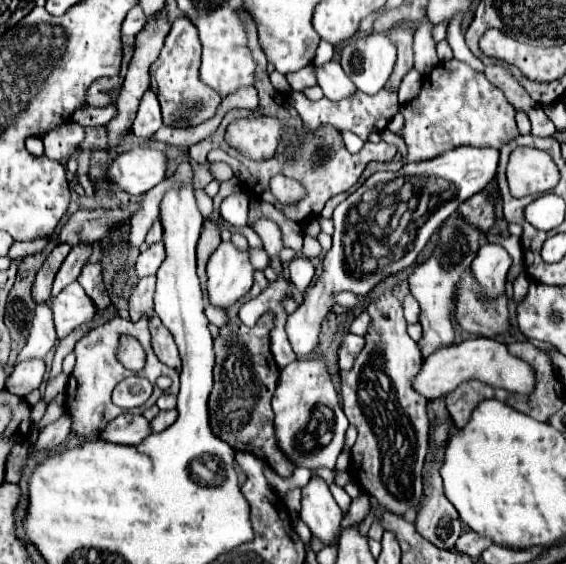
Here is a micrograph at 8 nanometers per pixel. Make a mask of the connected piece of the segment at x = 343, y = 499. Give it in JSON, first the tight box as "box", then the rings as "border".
{"box":[329,484,350,512],"border":[[[336,484],[330,485],[329,488],[332,490],[332,494],[334,494],[334,498],[336,498],[338,506],[342,508],[342,512],[346,512],[346,510],[348,510],[348,506],[350,506],[350,496],[342,490],[342,487],[336,486]]]}

